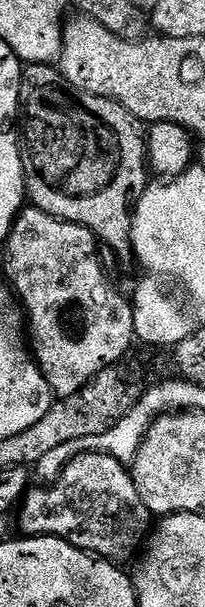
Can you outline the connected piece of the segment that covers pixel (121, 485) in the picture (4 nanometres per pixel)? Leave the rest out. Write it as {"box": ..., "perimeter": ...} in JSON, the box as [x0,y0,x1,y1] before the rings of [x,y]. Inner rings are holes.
{"box":[17,453,153,563],"perimeter":[[[80,453],[61,470],[53,483],[43,487],[47,489],[35,488],[28,488],[17,509],[20,534],[28,537],[56,536],[102,560],[127,563],[123,561],[131,556],[134,558],[152,532],[153,514],[149,507],[145,507],[145,499],[141,499],[141,491],[137,491],[130,468],[108,453]]]}

